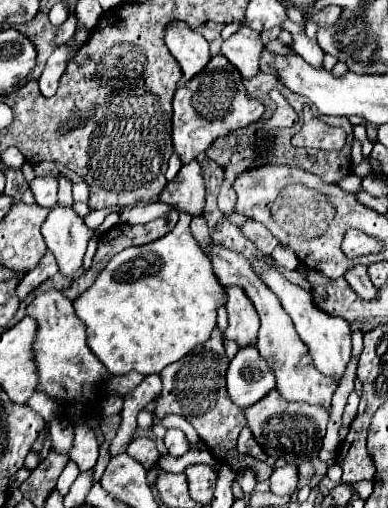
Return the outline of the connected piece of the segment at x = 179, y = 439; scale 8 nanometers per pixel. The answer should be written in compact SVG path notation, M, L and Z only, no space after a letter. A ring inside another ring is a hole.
M169 428L165 438L163 438L163 442L165 442L165 446L167 446L171 456L183 456L189 450L185 434L181 430L177 430L177 428Z

